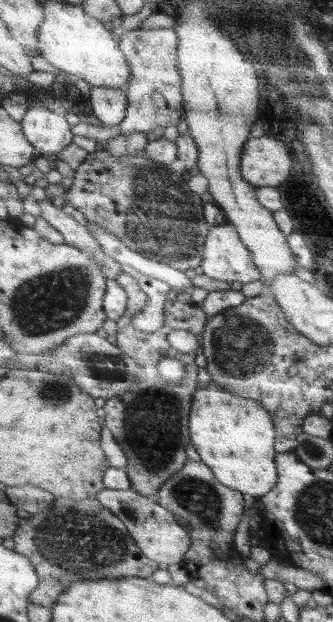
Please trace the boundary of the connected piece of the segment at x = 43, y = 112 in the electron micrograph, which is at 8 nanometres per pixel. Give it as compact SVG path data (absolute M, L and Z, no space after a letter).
M41 97L41 102L26 109L22 119L27 138L42 154L59 156L73 144L74 126L69 124L66 113L59 110L55 102Z

